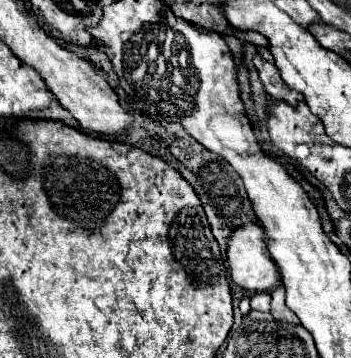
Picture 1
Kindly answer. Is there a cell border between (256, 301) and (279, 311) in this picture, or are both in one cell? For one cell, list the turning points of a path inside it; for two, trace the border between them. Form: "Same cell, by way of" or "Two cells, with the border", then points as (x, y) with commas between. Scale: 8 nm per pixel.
Two cells, with the border (269, 312), (271, 303), (271, 292)

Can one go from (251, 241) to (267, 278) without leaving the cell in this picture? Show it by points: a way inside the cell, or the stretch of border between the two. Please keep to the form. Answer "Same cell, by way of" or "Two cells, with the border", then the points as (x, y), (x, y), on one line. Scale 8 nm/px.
Same cell, by way of (258, 260)

